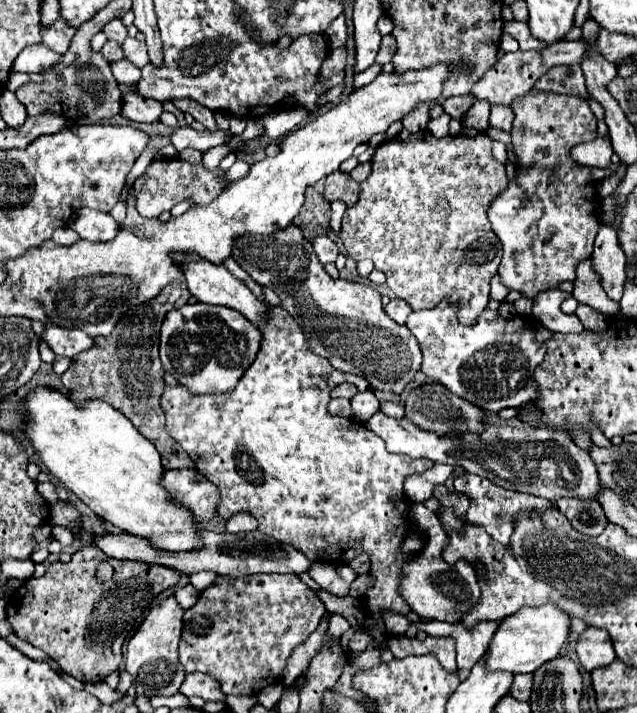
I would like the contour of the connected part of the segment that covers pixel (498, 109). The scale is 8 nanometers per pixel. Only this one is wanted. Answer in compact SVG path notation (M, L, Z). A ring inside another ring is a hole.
M492 105L492 113L490 113L490 125L492 127L510 131L512 121L514 121L514 111L510 105Z

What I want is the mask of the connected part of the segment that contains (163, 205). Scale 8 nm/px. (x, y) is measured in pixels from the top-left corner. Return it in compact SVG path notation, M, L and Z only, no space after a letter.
M178 157L172 161L160 161L160 163L154 161L134 183L134 195L138 201L136 209L142 213L142 217L156 219L184 199L190 199L194 205L208 205L208 201L214 201L224 191L226 185L228 185L226 173L220 167L210 171L204 165L192 165Z

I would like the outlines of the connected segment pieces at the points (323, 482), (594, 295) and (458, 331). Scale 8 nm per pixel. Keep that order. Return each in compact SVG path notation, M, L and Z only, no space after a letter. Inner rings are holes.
M274 307L270 311L270 319L268 319L268 325L260 325L260 331L264 333L264 339L262 339L262 347L258 351L258 357L256 361L250 365L250 369L244 373L244 377L238 381L236 389L232 393L220 393L220 395L196 395L196 393L188 393L188 389L184 389L182 385L166 385L164 389L164 395L162 395L162 409L164 409L164 415L166 415L166 431L172 439L176 439L184 451L188 453L188 457L196 463L196 469L200 471L200 475L204 475L208 481L214 481L214 485L218 487L220 491L220 501L218 501L218 515L228 519L232 517L234 513L238 511L246 511L246 513L252 513L258 523L260 523L260 531L270 535L270 537L276 537L278 541L284 541L288 545L292 545L294 549L298 549L300 553L304 553L308 559L312 561L324 561L324 559L342 559L350 549L354 551L362 551L362 553L368 553L372 557L372 575L374 575L374 587L366 591L364 599L366 599L366 609L372 613L372 617L378 621L378 627L376 629L368 629L370 635L380 643L380 645L386 645L386 627L384 627L384 621L380 617L380 609L390 609L390 611L396 611L396 613L408 613L410 607L408 603L400 597L398 593L398 585L400 585L400 569L402 565L408 561L400 551L402 543L404 543L404 535L412 531L412 523L408 521L408 517L402 517L400 513L396 513L392 509L392 503L390 503L390 495L402 495L402 485L404 485L404 479L408 475L414 475L414 473L422 473L426 469L432 467L432 461L428 459L412 459L408 455L392 455L386 451L384 447L384 441L380 437L376 437L374 433L370 433L368 429L364 429L362 423L358 423L356 419L344 419L344 417L334 417L328 413L328 401L330 401L330 391L344 382L353 383L356 385L359 391L365 391L369 388L369 383L363 377L336 371L324 357L308 351L308 341L304 337L304 331L300 329L300 325L290 317L290 313L286 309L280 309L280 307Z
M590 259L582 261L576 269L576 281L574 281L574 299L578 303L590 305L592 309L604 313L604 315L616 315L620 311L620 305L616 301L610 301L600 285L600 277L592 271Z
M442 301L434 309L412 313L406 321L406 327L420 343L420 349L424 355L422 373L426 377L440 381L446 389L450 389L458 397L470 401L472 405L476 405L488 413L498 413L500 409L520 407L520 405L536 399L536 381L532 381L532 377L534 377L534 369L544 359L546 341L552 337L552 331L542 327L532 317L520 315L520 317L506 319L498 311L484 309L480 313L480 319L474 321L474 325L462 325L458 321L458 317L454 315L454 303Z

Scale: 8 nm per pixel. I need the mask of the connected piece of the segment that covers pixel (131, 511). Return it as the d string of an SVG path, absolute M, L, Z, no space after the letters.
M48 387L30 391L22 407L26 409L28 417L26 433L32 439L34 449L38 451L50 475L54 475L62 481L64 487L74 491L96 515L116 525L124 533L146 539L158 551L194 551L204 547L198 535L200 525L196 515L188 507L176 503L162 485L164 467L160 461L160 453L132 427L128 417L120 415L112 405L96 399L90 399L82 407L76 407L66 395Z

